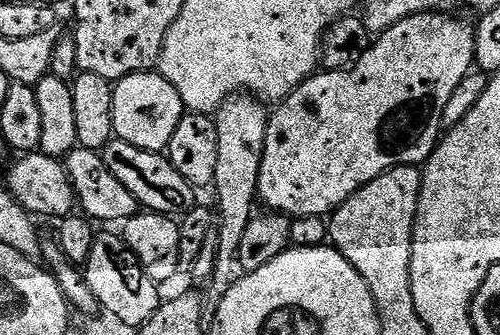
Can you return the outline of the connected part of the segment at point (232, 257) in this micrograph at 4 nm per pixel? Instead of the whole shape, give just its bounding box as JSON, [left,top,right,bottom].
[205,92,269,308]

